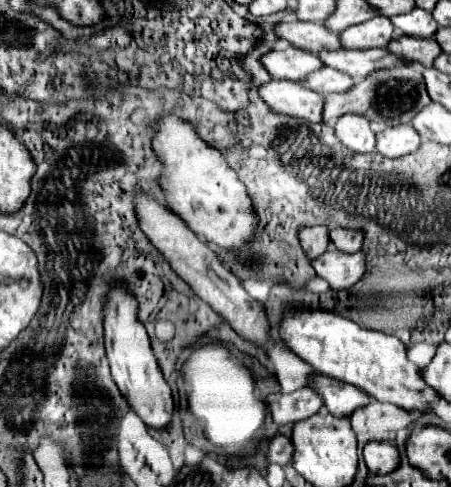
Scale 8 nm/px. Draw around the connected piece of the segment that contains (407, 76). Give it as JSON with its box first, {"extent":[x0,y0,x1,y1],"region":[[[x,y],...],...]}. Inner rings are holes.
{"extent":[322,66,430,130],"region":[[[394,66],[384,68],[368,74],[362,82],[354,84],[352,90],[342,94],[328,94],[324,98],[324,110],[322,110],[322,124],[334,124],[344,114],[360,114],[370,120],[372,128],[378,130],[382,126],[398,126],[408,124],[412,116],[422,110],[430,102],[424,78],[422,78],[422,66]]]}

